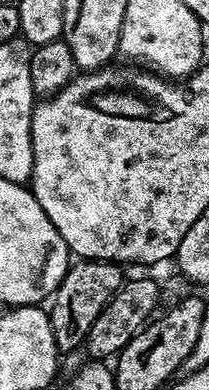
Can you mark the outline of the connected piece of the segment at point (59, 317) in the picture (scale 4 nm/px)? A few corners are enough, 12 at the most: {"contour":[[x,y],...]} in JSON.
{"contour":[[103,259],[70,266],[47,307],[58,352],[84,344],[122,282]]}

